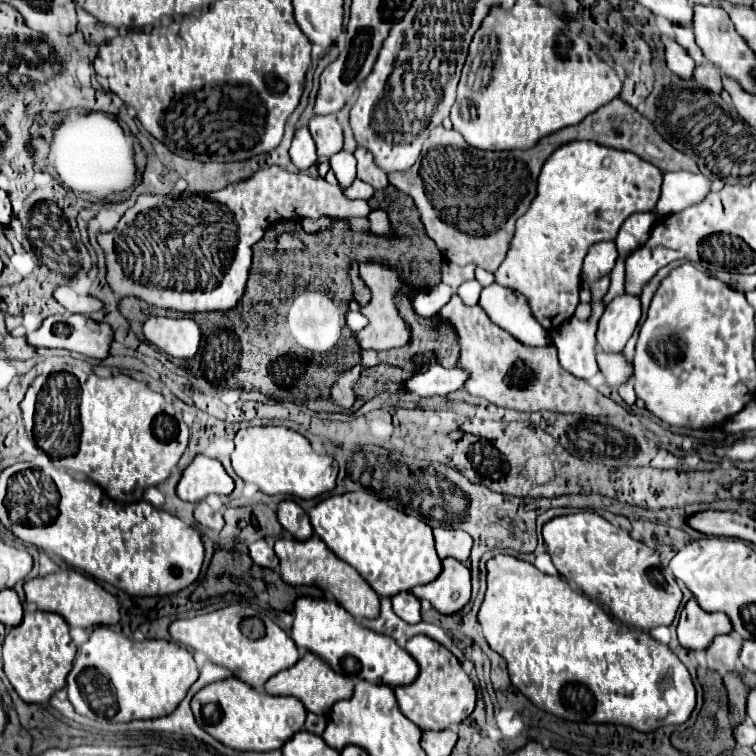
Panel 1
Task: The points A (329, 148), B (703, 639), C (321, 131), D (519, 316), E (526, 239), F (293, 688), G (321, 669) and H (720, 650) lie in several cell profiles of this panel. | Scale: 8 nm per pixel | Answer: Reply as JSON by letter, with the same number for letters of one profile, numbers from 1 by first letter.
{"A":1,"B":2,"C":1,"D":3,"E":4,"F":5,"G":5,"H":6}

